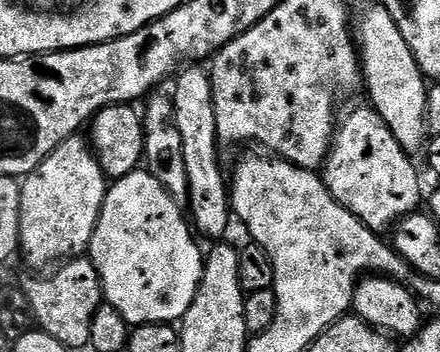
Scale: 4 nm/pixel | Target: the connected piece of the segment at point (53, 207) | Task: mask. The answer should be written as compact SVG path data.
M81 134L70 135L60 145L56 145L56 149L52 149L50 156L35 171L31 171L29 175L25 176L20 183L20 237L18 238L18 245L21 258L26 258L27 265L30 267L46 267L45 269L50 269L55 265L61 264L63 261L69 260L71 257L85 256L92 241L92 233L98 224L98 218L106 200L107 190L108 180L102 171L102 166L99 165L98 159L94 155L94 148L90 146L89 142Z

